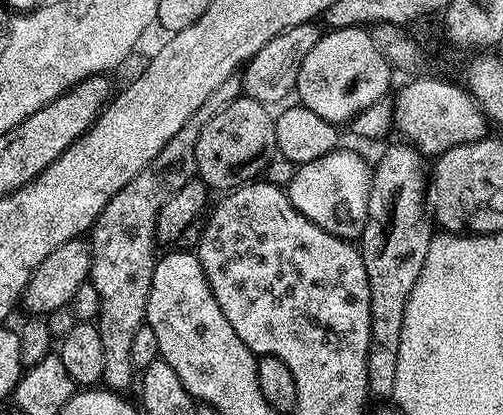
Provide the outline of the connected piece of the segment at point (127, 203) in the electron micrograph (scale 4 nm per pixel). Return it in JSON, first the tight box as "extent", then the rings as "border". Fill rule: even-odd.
{"extent":[88,75,243,391],"border":[[[235,75],[229,77],[224,83],[220,83],[220,87],[216,87],[216,91],[212,91],[212,95],[208,95],[204,103],[200,103],[200,107],[184,123],[184,127],[180,127],[180,131],[176,131],[176,135],[172,135],[172,139],[164,143],[164,151],[160,151],[160,155],[156,155],[156,159],[152,159],[152,163],[148,163],[148,167],[140,171],[140,175],[136,175],[132,183],[128,183],[128,187],[112,195],[112,199],[104,207],[104,211],[100,211],[100,215],[94,221],[93,229],[88,234],[90,246],[88,281],[96,287],[96,295],[100,298],[96,324],[100,331],[100,340],[104,342],[102,381],[105,388],[111,391],[126,391],[122,389],[128,388],[133,381],[134,384],[136,381],[136,370],[132,363],[132,335],[136,335],[136,331],[146,319],[146,300],[152,287],[156,260],[156,252],[154,253],[154,249],[156,250],[156,219],[160,215],[160,207],[164,207],[164,203],[168,203],[168,199],[172,199],[172,195],[176,195],[176,191],[180,191],[184,183],[195,180],[196,139],[200,139],[200,131],[204,131],[204,127],[208,127],[208,123],[212,123],[212,119],[216,119],[216,115],[220,115],[220,111],[224,111],[228,103],[232,103],[241,96],[243,96],[241,76]]]}

